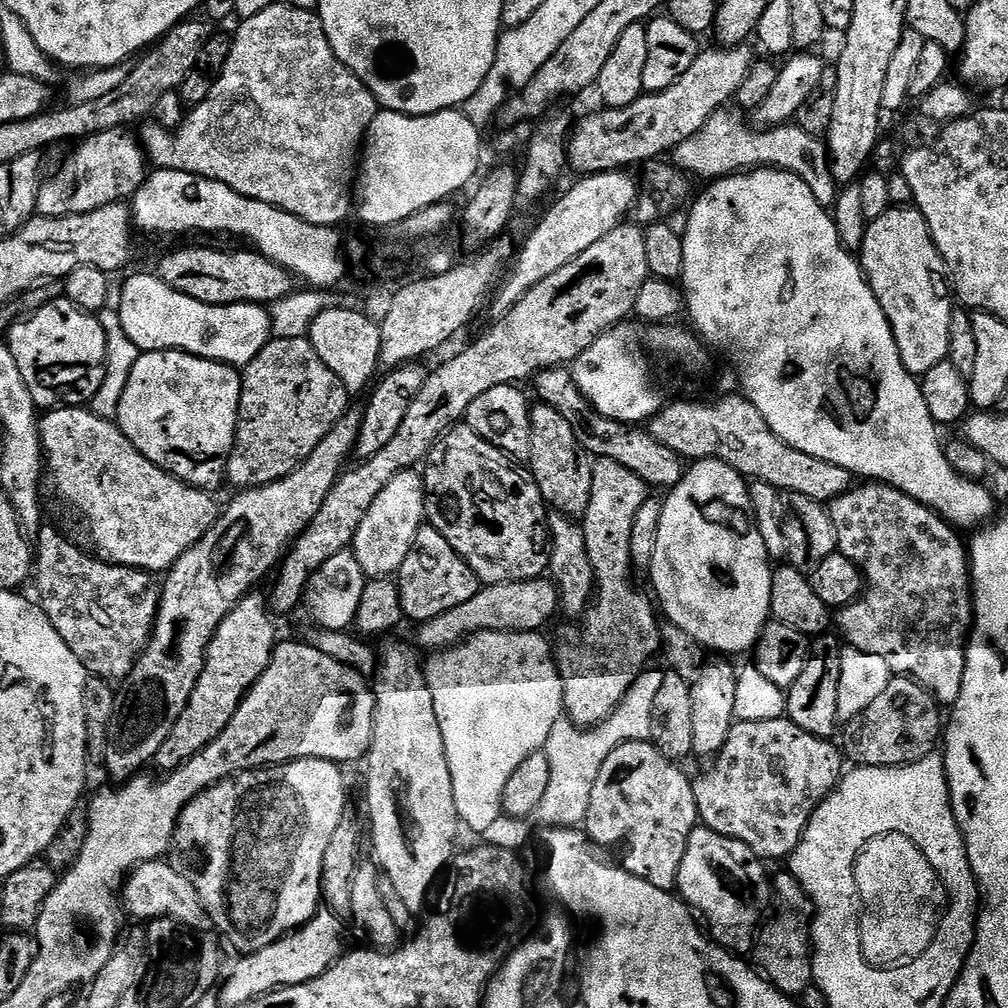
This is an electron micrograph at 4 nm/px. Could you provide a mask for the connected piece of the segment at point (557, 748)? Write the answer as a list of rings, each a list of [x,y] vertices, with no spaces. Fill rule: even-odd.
[[[645,670],[633,682],[630,690],[622,698],[622,702],[600,724],[592,728],[579,728],[567,718],[554,722],[550,729],[550,738],[546,738],[542,749],[544,757],[550,764],[550,782],[546,785],[546,795],[538,802],[535,814],[537,821],[553,828],[576,828],[583,825],[590,810],[590,794],[594,794],[594,782],[598,778],[598,770],[602,770],[602,762],[610,758],[610,754],[618,746],[631,740],[651,741],[650,713],[654,711],[654,697],[665,678],[665,673]]]

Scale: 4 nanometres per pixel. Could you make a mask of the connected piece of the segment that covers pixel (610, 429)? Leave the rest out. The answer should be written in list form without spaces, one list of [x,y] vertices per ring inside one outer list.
[[[567,367],[548,368],[545,372],[539,372],[534,378],[535,384],[535,399],[539,403],[558,410],[558,414],[562,414],[566,422],[570,422],[570,426],[576,429],[581,449],[589,457],[605,456],[618,462],[618,466],[626,466],[626,470],[634,470],[634,474],[638,474],[638,478],[642,478],[642,482],[652,490],[656,488],[671,490],[684,476],[686,471],[684,457],[670,450],[670,446],[659,444],[643,427],[620,424],[617,420],[607,420],[602,414],[594,411],[587,398],[578,390],[572,373]]]

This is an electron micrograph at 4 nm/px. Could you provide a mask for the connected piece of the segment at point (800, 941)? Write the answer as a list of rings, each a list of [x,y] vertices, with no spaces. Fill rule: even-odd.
[[[788,870],[777,876],[775,873],[774,896],[777,901],[784,900],[785,908],[757,931],[750,960],[776,991],[789,998],[799,998],[808,985],[813,983],[810,917],[814,909],[798,878]]]

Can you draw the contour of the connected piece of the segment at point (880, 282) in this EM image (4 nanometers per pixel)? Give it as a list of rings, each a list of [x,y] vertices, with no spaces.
[[[890,206],[886,214],[871,221],[864,231],[864,241],[858,253],[860,267],[868,277],[868,285],[874,290],[882,310],[892,327],[898,354],[910,375],[924,376],[934,366],[948,358],[950,346],[950,318],[954,311],[950,299],[950,284],[946,279],[944,260],[932,241],[926,218],[915,206]]]

